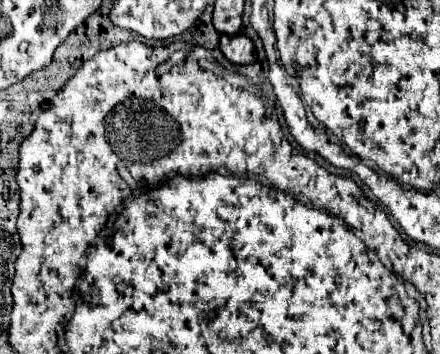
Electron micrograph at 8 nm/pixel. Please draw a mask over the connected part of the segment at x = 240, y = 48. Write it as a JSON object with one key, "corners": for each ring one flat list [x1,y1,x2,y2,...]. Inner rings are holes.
{"corners":[[237,34,237,36,221,36,219,48,223,52,223,56,233,62,233,64,253,64,257,60,255,54,255,46,251,42,251,38]]}

